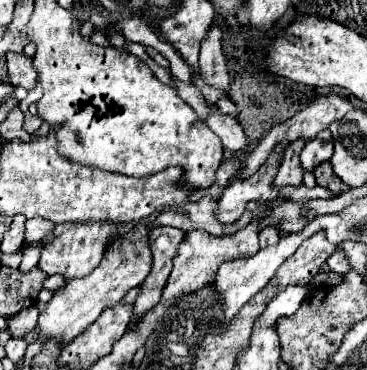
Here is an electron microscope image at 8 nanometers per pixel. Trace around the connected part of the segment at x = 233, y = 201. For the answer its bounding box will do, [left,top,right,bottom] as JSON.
[217,150,283,224]

